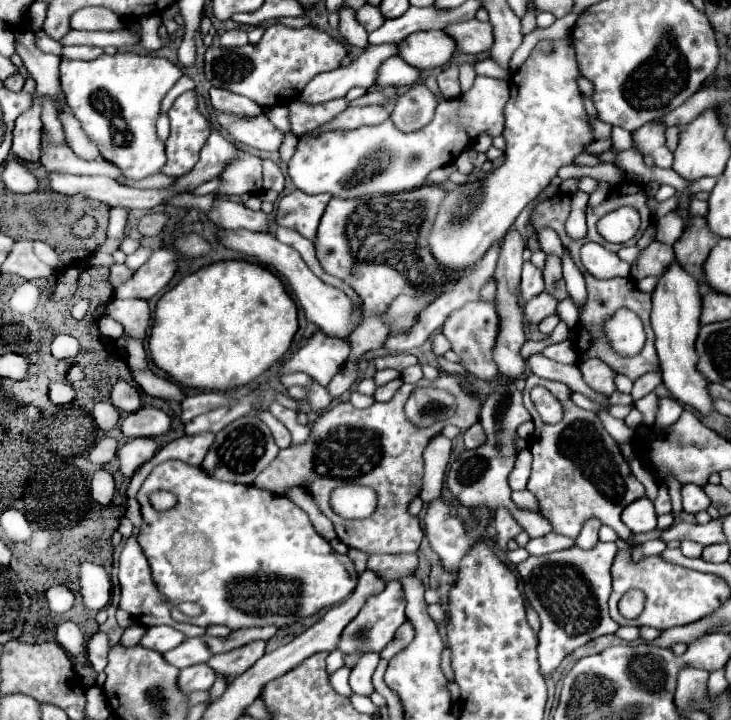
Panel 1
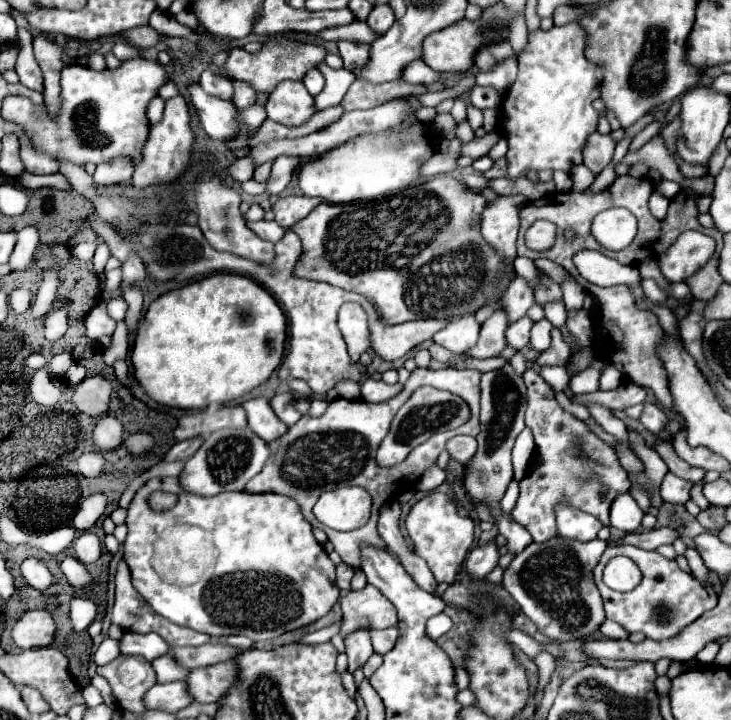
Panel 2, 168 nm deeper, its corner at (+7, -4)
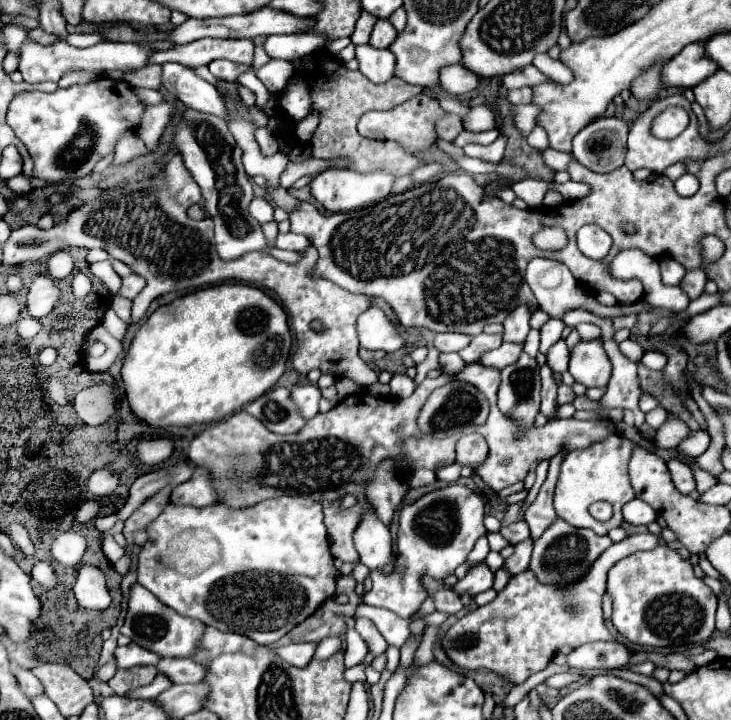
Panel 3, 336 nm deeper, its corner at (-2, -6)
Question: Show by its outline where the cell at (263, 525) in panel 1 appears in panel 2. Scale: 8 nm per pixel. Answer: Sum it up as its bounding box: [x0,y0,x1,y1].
[123,478,339,642]

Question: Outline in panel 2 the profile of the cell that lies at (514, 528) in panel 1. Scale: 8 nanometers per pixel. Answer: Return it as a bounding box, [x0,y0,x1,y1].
[465,540,499,580]

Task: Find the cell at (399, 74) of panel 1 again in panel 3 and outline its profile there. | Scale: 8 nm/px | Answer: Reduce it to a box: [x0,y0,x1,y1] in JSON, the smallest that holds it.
[440,64,478,96]

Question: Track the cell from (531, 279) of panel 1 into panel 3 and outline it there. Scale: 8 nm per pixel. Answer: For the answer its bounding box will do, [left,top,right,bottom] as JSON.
[504,306,530,342]

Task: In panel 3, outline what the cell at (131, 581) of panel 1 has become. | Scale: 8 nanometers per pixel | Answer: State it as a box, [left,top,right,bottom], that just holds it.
[120,584,206,658]

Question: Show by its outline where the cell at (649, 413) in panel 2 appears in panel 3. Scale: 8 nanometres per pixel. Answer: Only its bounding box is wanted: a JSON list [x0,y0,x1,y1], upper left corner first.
[656,416,688,448]

